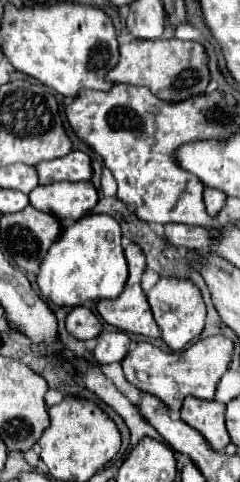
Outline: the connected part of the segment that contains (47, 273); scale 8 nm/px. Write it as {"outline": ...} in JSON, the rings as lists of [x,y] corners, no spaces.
{"outline":[[[85,215],[83,219],[63,227],[63,235],[51,245],[51,251],[47,253],[47,259],[43,259],[43,267],[39,267],[37,273],[37,285],[41,295],[51,301],[53,305],[67,305],[77,307],[83,305],[87,299],[99,301],[99,299],[117,299],[127,283],[127,261],[121,247],[121,229],[119,223],[111,215]]]}

